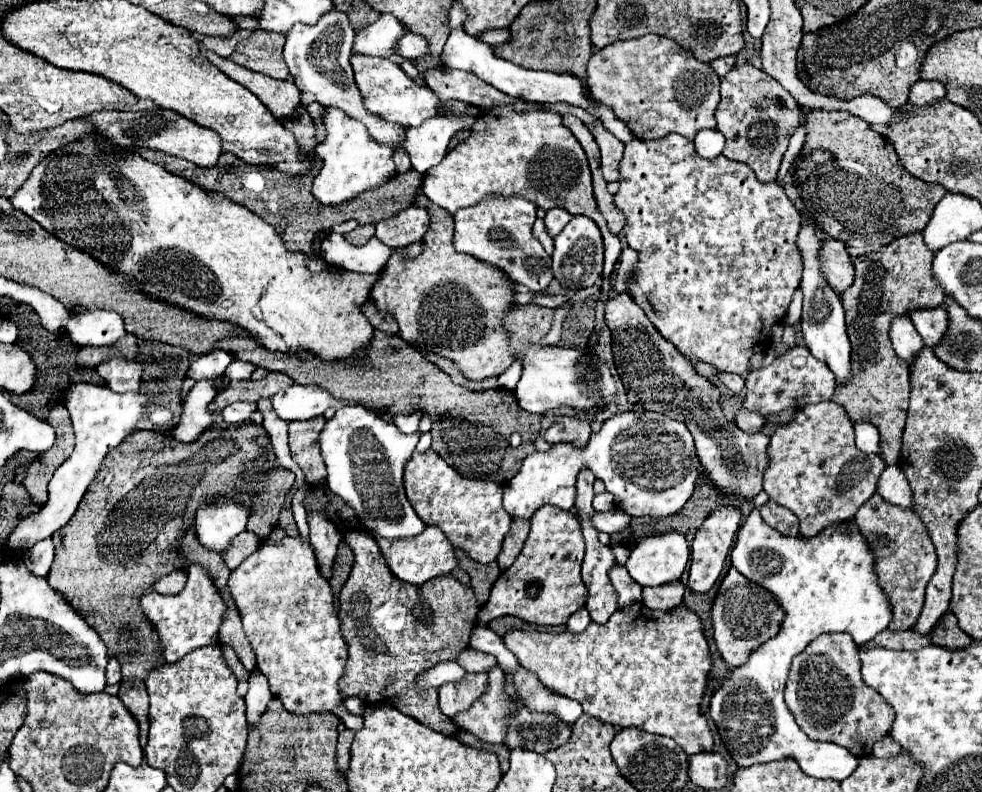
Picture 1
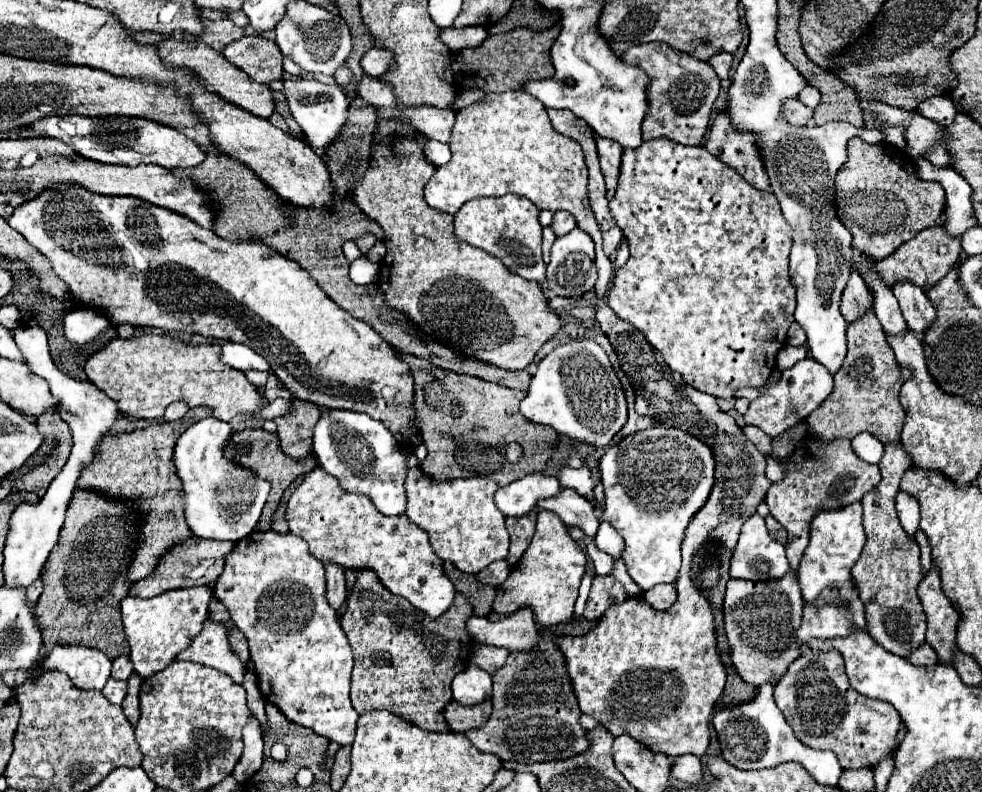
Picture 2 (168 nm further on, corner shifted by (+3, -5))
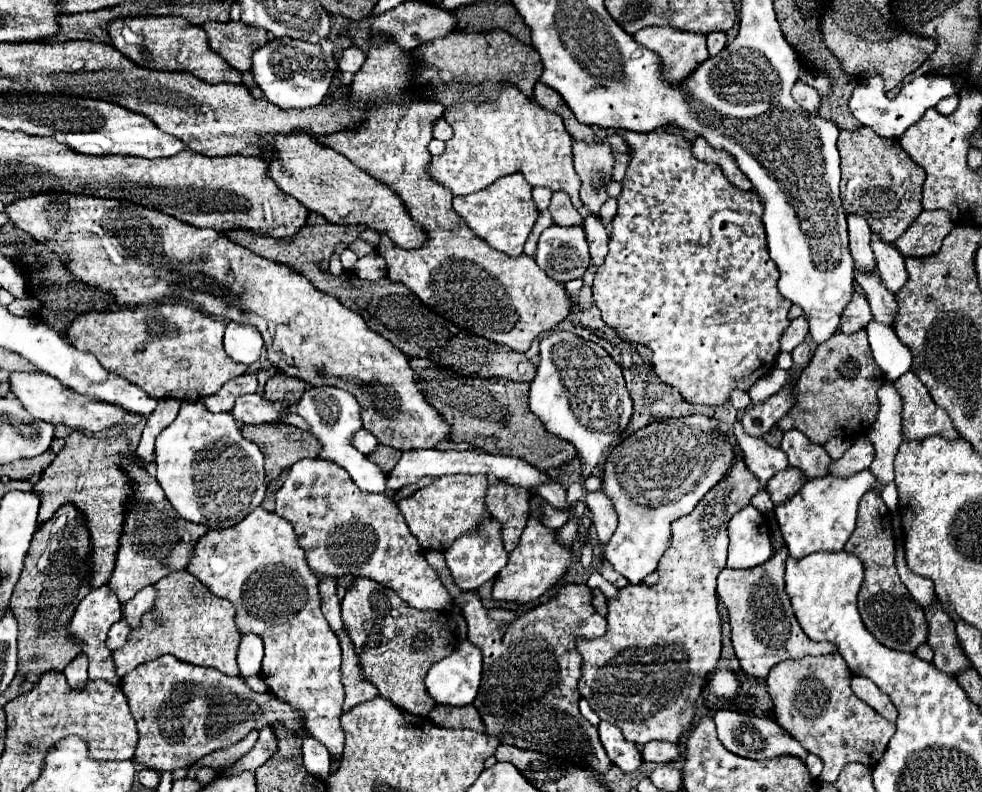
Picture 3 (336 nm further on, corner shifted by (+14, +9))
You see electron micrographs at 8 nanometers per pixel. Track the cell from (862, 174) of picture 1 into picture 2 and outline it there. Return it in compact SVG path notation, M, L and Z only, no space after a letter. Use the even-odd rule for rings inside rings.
M852 138L848 142L848 162L836 176L836 212L846 228L852 232L852 246L858 252L866 252L874 260L890 256L904 242L912 240L920 230L934 226L944 210L944 204L944 188L938 182L922 180L916 172L914 160L904 150L896 150L896 146L888 146L886 142L868 144L862 138Z

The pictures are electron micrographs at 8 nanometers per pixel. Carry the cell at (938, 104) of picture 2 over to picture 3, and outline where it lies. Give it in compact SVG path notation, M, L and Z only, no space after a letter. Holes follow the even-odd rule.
M949 96L949 98L941 100L941 102L935 106L935 110L941 112L941 114L951 114L951 112L955 112L957 104L959 104L959 96Z

